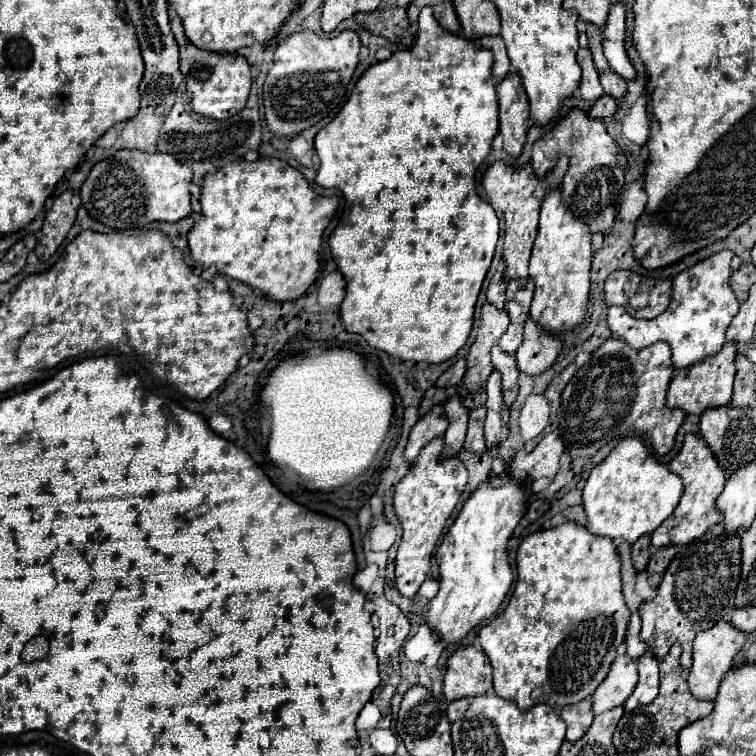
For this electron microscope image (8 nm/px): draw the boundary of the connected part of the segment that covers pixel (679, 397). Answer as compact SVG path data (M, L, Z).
M725 341L721 347L721 353L715 353L713 357L707 357L705 361L699 361L697 365L691 365L689 369L681 369L671 379L669 393L667 393L667 405L669 407L679 407L689 415L699 417L705 409L713 407L723 407L731 403L731 393L733 393L733 377L735 377L735 357L737 357L737 343Z

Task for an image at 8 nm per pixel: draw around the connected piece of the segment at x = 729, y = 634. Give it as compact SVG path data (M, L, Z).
M719 621L717 625L713 625L711 629L699 633L695 637L695 643L693 643L693 665L689 669L687 683L689 683L691 693L697 699L713 701L717 697L717 689L719 689L721 677L723 677L725 671L729 671L729 667L733 665L733 657L741 651L745 641L747 641L747 635L743 631L739 631L739 629L735 629L727 621Z

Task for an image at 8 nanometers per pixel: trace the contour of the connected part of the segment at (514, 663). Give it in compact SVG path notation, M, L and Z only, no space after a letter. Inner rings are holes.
M563 523L555 529L537 531L537 533L529 535L519 545L519 549L517 549L517 573L519 573L517 585L515 585L515 591L511 595L509 605L505 607L503 613L499 613L495 619L491 619L487 625L483 625L479 631L481 647L487 653L491 667L493 667L493 689L495 689L495 693L503 699L515 701L521 711L527 711L537 703L547 703L551 707L563 707L563 705L571 705L571 703L579 703L579 701L587 699L589 695L593 695L593 691L599 687L599 683L607 677L609 667L617 655L617 647L625 641L627 623L629 623L629 615L631 615L627 609L625 597L621 593L621 557L617 553L615 543L609 537L591 535L585 527L581 527L577 523Z

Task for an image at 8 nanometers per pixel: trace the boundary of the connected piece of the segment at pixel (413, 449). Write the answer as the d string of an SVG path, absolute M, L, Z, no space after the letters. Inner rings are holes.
M435 405L427 415L423 415L417 425L411 429L407 447L405 447L405 457L413 463L419 455L419 451L435 437L443 437L447 429L447 417L443 405Z

